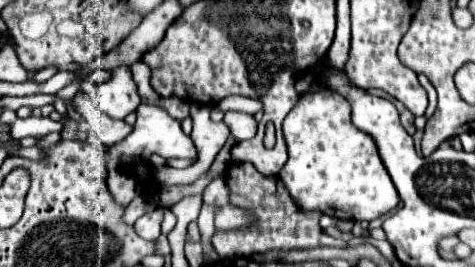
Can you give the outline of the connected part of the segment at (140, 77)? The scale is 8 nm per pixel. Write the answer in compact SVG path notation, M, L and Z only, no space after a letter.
M137 61L137 63L131 65L131 71L133 71L133 81L137 83L137 87L139 87L139 91L141 91L141 97L143 97L143 99L149 99L151 103L155 103L155 101L159 99L159 95L153 91L153 87L151 87L151 83L149 83L149 79L151 79L151 69L149 69L149 65L143 63L143 61Z

